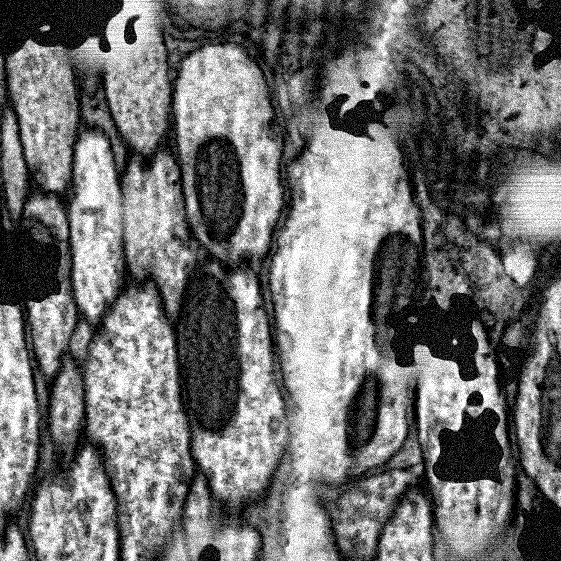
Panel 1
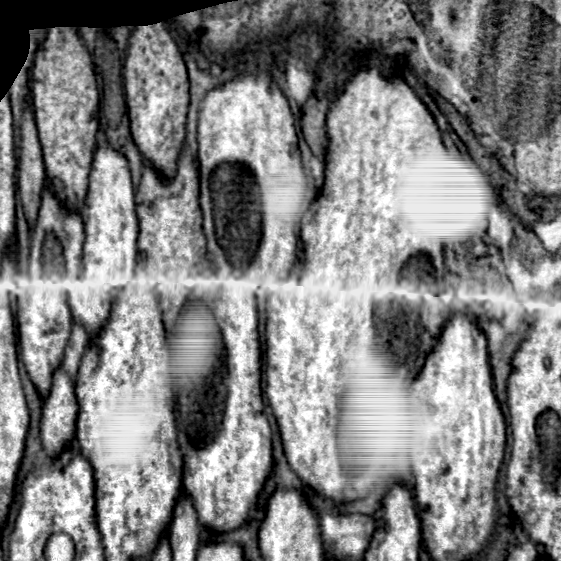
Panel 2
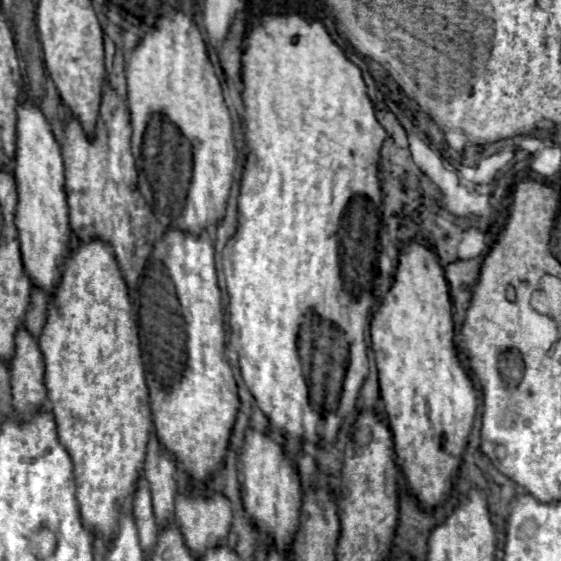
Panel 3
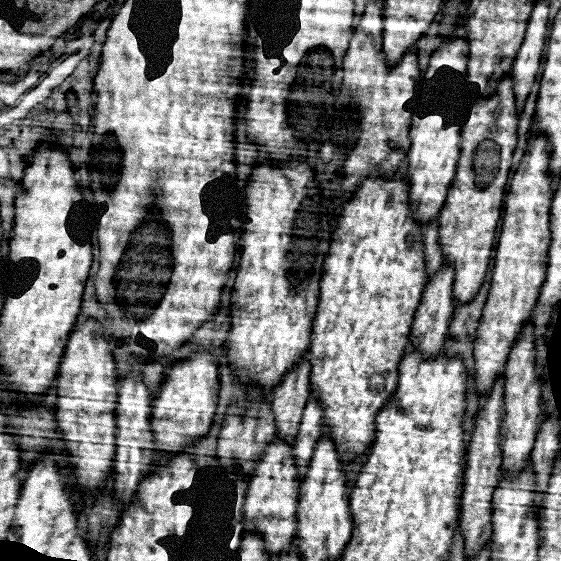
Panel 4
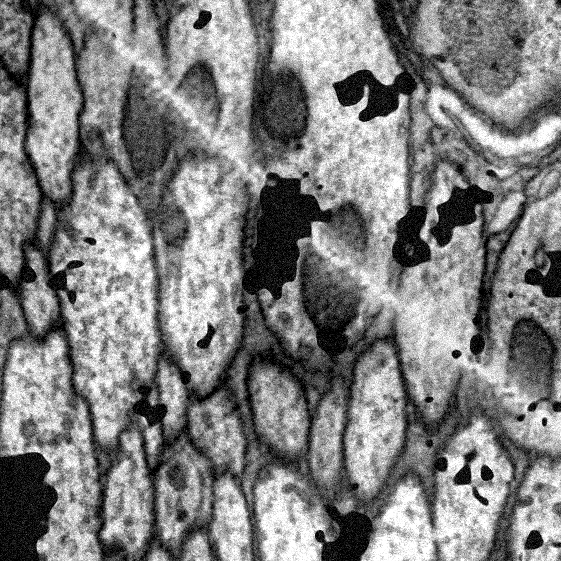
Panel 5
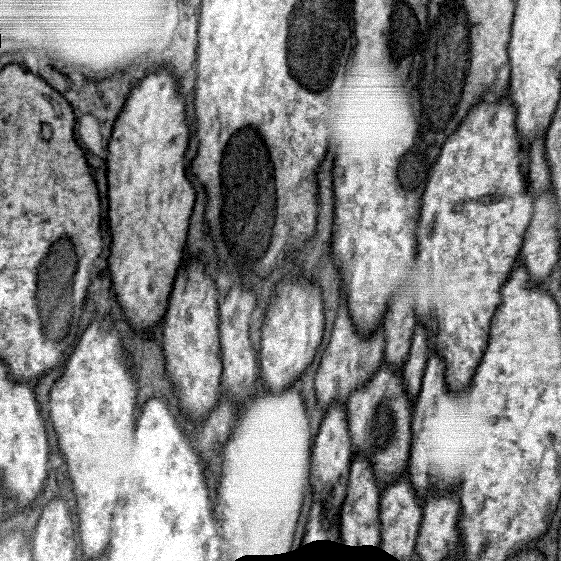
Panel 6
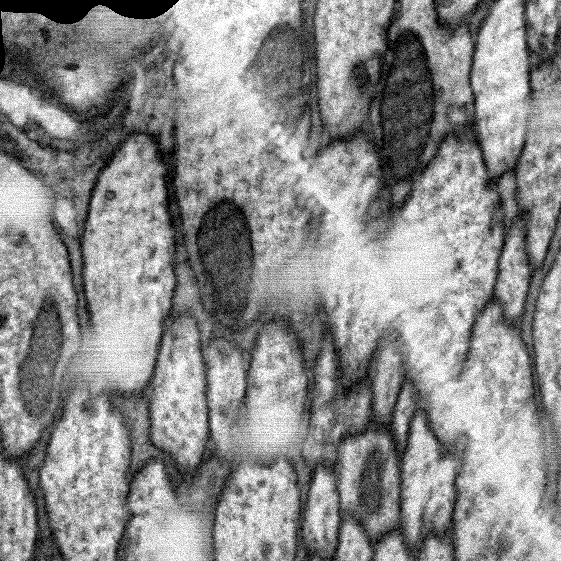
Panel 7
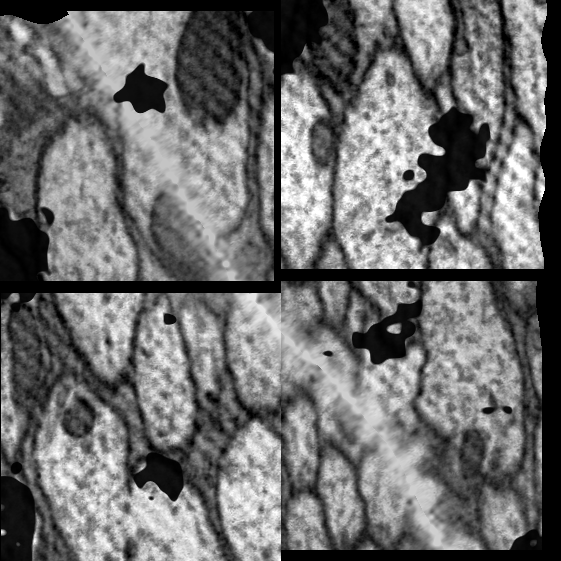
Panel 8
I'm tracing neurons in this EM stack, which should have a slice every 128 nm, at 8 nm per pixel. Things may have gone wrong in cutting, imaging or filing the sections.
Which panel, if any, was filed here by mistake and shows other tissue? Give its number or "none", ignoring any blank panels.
none

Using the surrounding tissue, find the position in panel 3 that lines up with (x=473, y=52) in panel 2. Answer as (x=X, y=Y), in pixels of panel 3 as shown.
(x=393, y=7)

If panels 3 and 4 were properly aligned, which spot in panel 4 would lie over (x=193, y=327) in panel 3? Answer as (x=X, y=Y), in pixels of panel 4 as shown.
(x=266, y=279)

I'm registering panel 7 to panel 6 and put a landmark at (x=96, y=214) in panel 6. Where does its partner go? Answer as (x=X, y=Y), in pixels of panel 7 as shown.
(x=74, y=308)

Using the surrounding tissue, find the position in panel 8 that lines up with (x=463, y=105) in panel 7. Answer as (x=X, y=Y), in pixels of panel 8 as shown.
(x=388, y=47)

